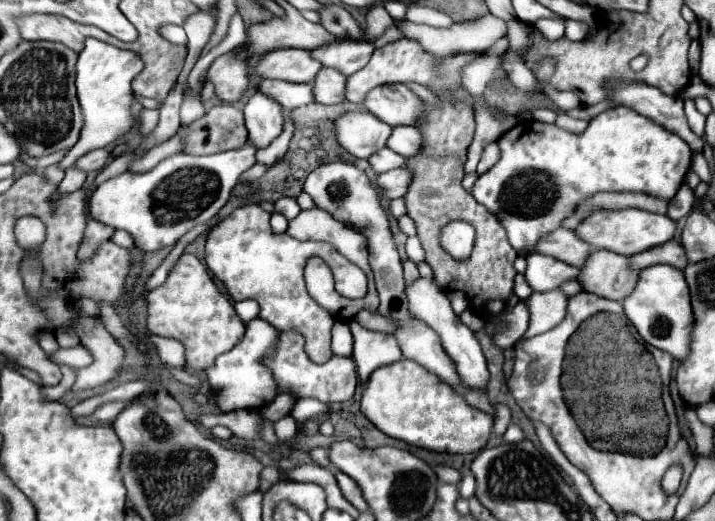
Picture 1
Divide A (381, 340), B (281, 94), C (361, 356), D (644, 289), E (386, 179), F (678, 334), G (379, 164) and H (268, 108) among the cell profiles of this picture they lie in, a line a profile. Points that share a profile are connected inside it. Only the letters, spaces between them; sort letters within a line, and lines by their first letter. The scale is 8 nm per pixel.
A C
B
D F
E
G
H

